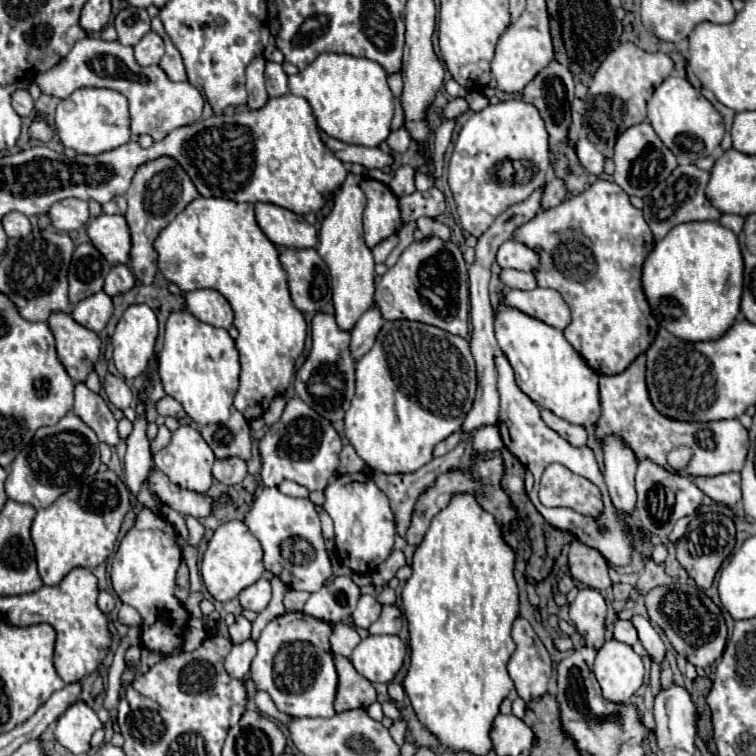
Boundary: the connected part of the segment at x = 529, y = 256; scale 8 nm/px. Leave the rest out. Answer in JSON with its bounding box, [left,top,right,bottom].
[496,240,538,272]

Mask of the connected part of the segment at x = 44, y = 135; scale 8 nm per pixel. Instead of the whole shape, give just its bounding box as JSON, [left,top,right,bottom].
[30,114,52,142]

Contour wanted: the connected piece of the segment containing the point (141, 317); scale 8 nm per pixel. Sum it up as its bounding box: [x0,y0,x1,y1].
[112,306,158,378]

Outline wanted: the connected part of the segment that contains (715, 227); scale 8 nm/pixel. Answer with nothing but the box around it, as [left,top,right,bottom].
[642,222,744,342]

